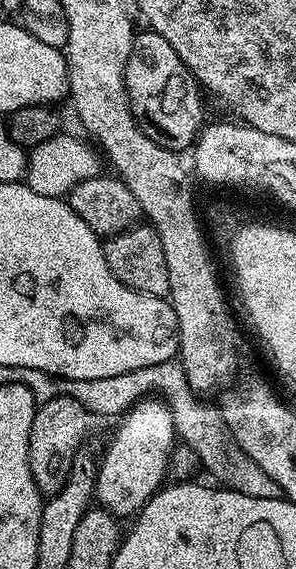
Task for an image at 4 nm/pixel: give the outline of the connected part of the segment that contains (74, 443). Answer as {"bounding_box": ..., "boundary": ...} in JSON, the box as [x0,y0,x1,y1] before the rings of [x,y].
{"bounding_box":[29,395,91,497],"boundary":[[[54,395],[36,406],[33,429],[29,431],[29,469],[33,469],[33,481],[45,497],[57,494],[70,477],[75,454],[84,450],[91,422],[91,412],[71,395]]]}

